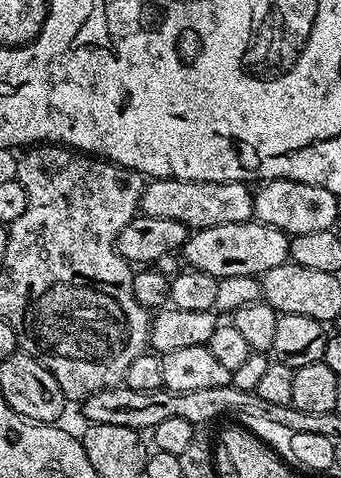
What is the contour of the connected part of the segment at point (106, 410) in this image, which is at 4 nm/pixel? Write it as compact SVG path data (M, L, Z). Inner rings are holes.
M124 385L108 387L99 393L91 393L80 404L85 414L86 424L123 425L133 431L148 432L159 421L167 421L167 417L183 417L183 421L191 421L194 425L209 425L212 419L221 419L224 415L246 415L258 424L265 425L265 415L277 415L275 405L263 401L252 391L240 391L232 385L219 389L191 389L190 391L140 391Z

